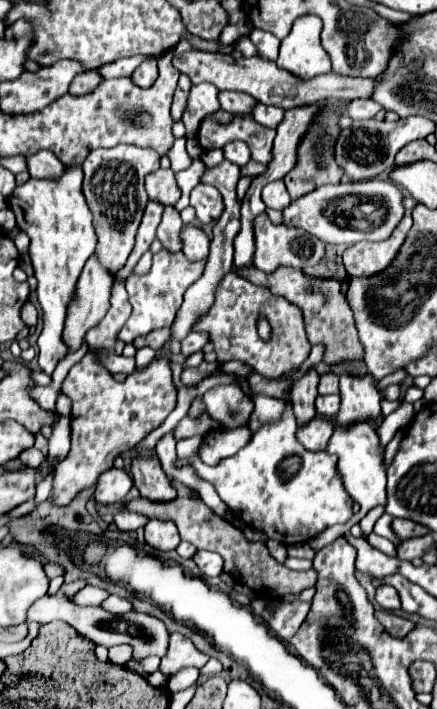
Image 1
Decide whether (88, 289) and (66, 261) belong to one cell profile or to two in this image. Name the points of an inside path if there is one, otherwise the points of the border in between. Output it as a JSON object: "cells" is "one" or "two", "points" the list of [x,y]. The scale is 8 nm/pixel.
{"cells":"two","points":[[64,338],[63,330],[66,329],[67,312],[70,309],[70,305],[77,300],[79,278],[83,273],[87,260],[95,253]]}

